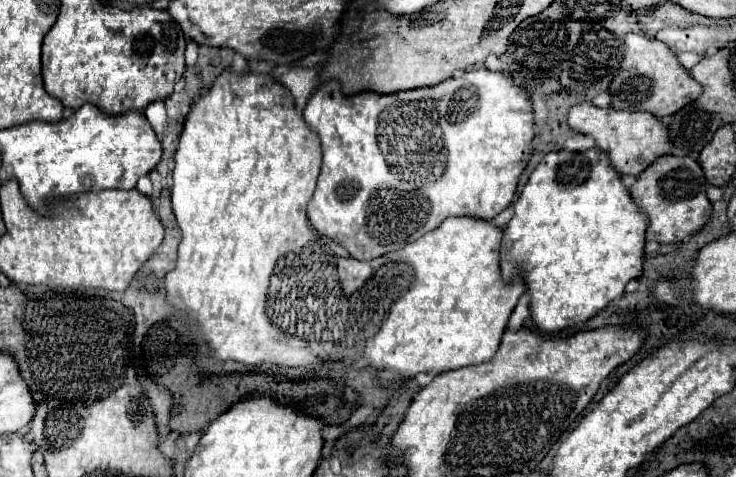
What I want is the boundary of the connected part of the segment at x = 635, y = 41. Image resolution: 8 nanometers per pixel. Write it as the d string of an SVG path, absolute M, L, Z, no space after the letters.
M626 34L624 42L626 42L626 50L620 70L616 78L612 78L608 88L614 110L650 112L662 118L678 112L682 106L698 98L698 94L702 92L700 86L688 76L688 70L684 70L678 64L676 54L664 42L640 34Z

